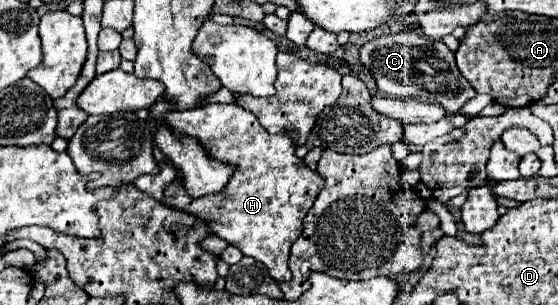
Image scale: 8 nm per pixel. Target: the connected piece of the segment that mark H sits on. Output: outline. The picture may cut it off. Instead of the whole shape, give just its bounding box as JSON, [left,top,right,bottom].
[165,103,325,283]

